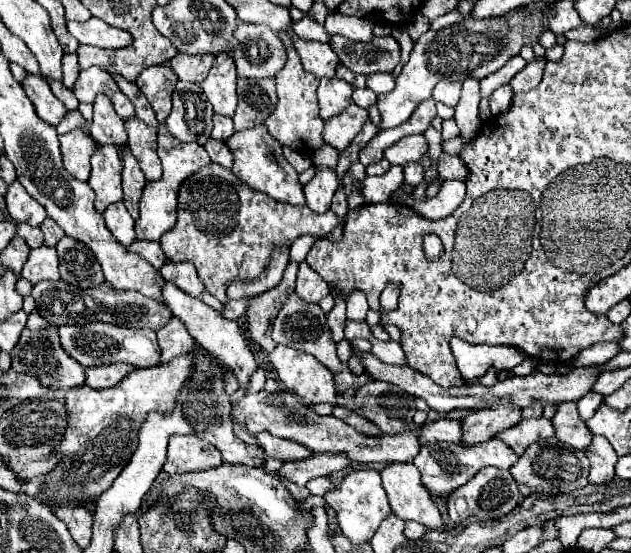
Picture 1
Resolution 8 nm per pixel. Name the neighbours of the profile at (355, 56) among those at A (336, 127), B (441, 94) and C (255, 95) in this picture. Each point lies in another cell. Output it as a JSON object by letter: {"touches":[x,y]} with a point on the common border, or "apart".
{"A":"apart","B":"apart","C":"apart"}

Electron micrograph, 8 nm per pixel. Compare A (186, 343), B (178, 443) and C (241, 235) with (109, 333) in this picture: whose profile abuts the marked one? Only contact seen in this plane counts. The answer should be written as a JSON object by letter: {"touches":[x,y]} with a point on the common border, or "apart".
{"A":{"touches":[158,347]},"B":"apart","C":"apart"}

